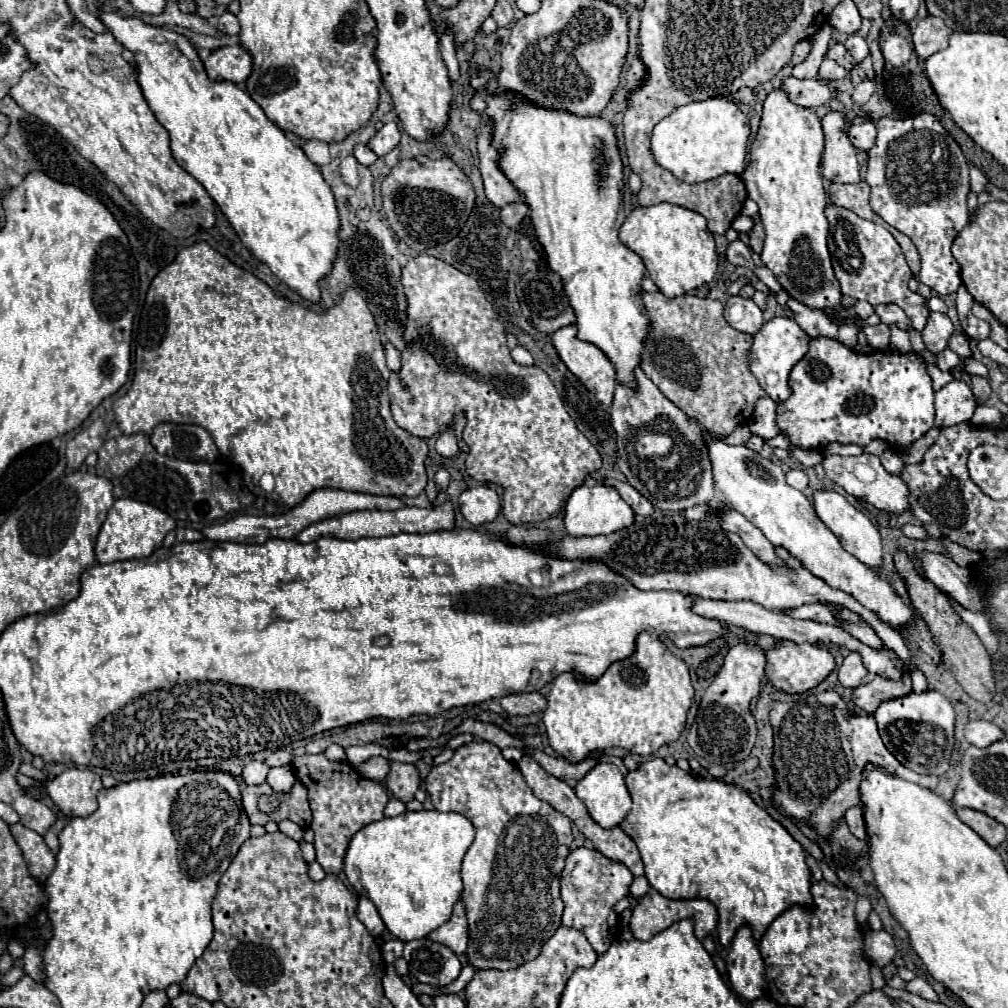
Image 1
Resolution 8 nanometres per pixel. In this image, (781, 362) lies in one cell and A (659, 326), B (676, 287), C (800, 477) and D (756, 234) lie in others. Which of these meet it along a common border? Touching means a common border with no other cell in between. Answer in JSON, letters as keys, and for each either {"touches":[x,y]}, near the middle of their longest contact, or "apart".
{"A":{"touches":[750,369]},"B":"apart","C":"apart","D":"apart"}

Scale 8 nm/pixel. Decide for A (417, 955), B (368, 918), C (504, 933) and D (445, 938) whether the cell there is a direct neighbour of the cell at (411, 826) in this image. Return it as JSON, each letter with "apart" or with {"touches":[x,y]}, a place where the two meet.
{"A":{"touches":[415,939]},"B":{"touches":[376,909]},"C":{"touches":[470,844]},"D":{"touches":[445,921]}}

